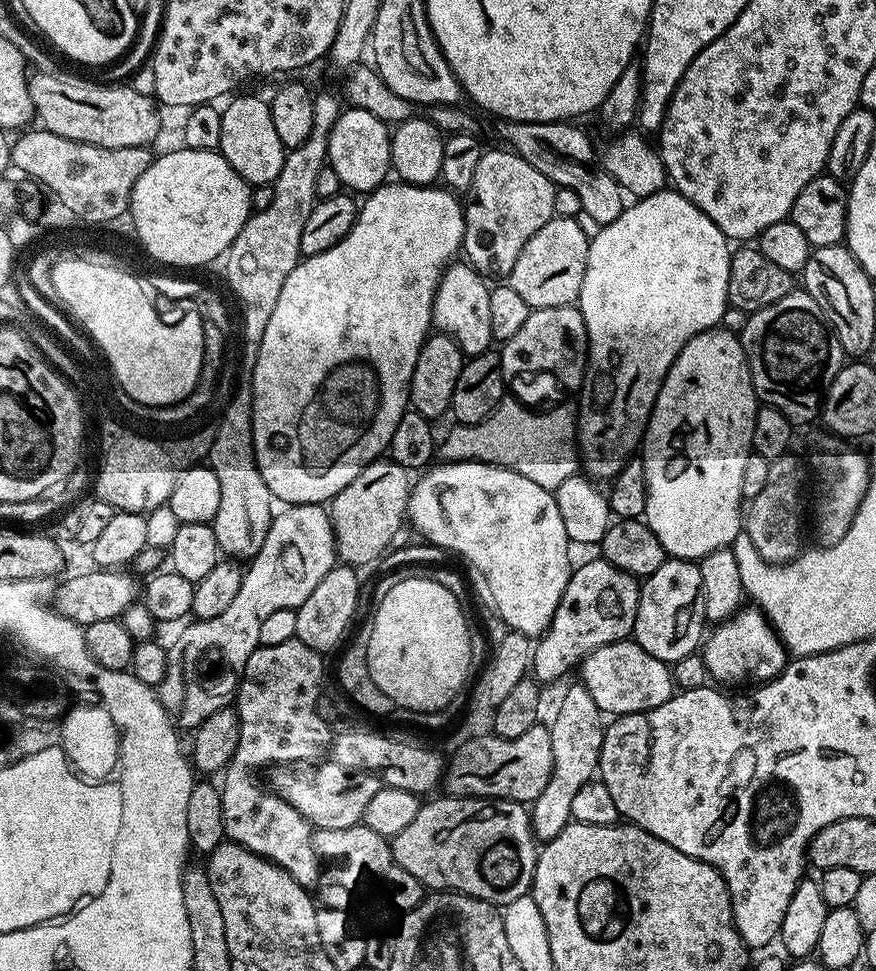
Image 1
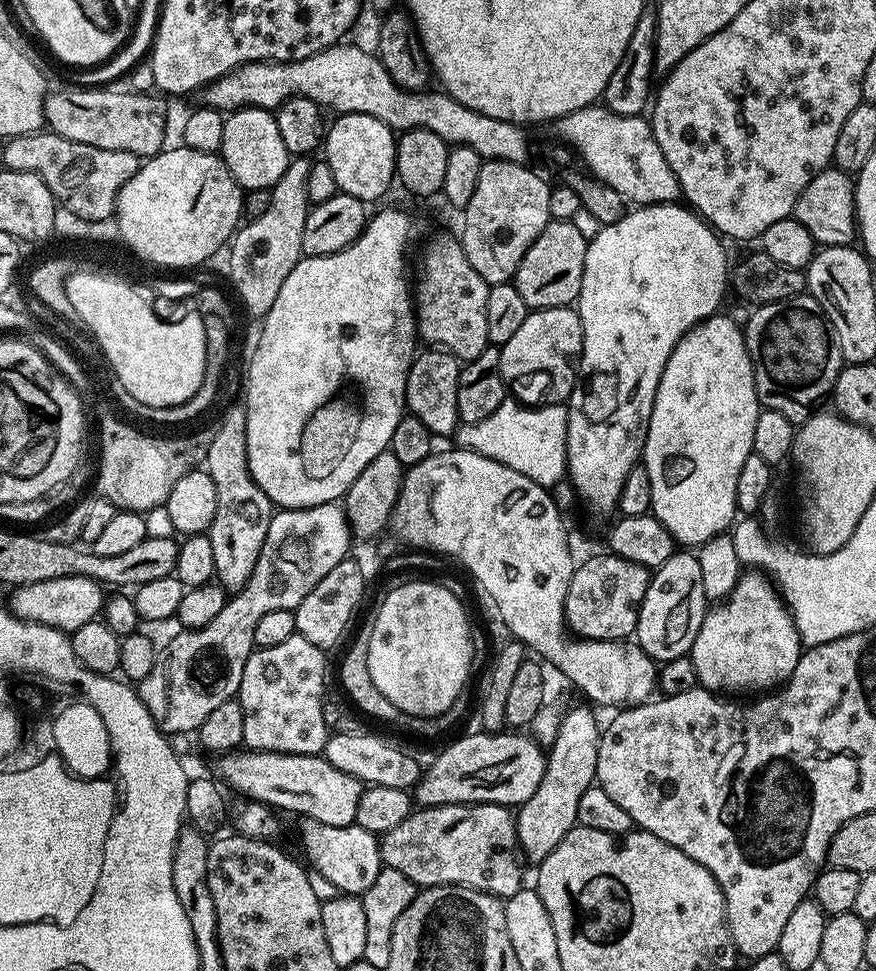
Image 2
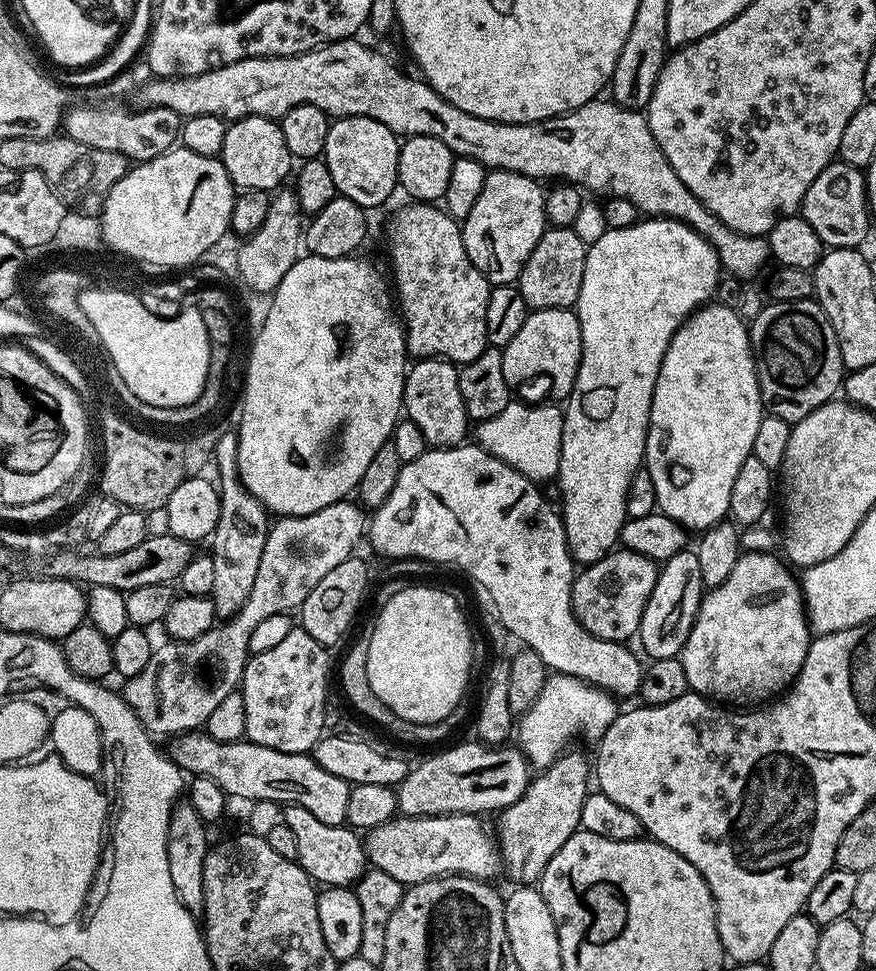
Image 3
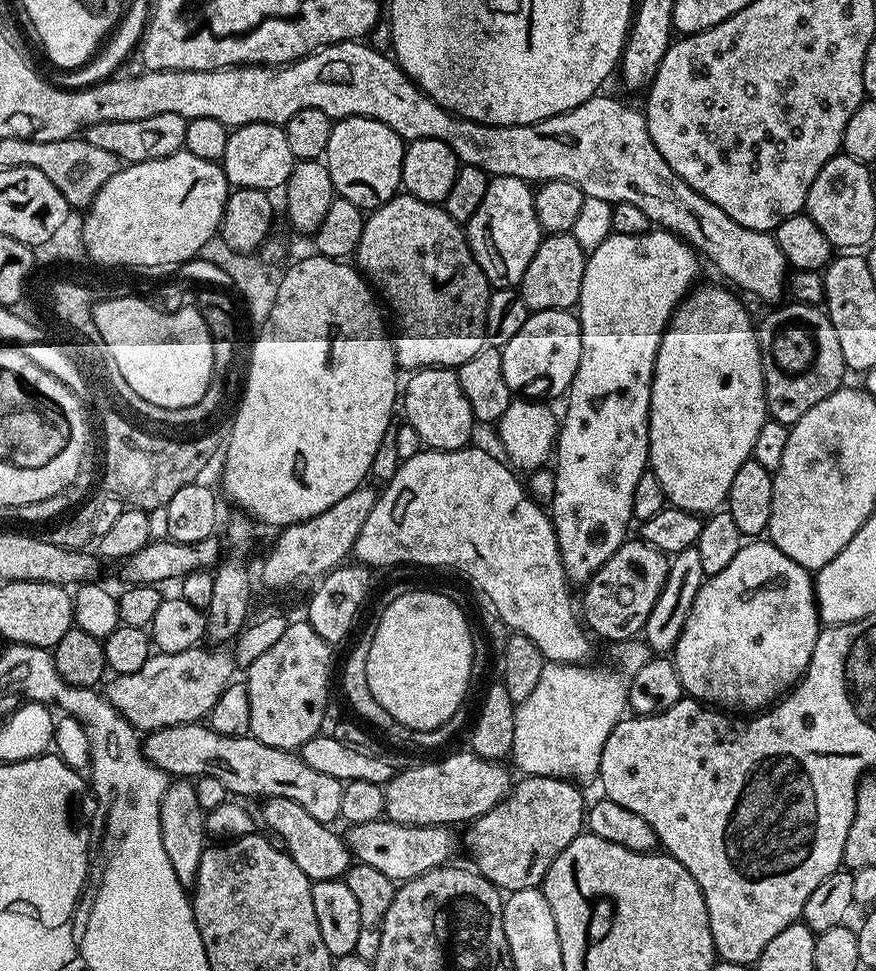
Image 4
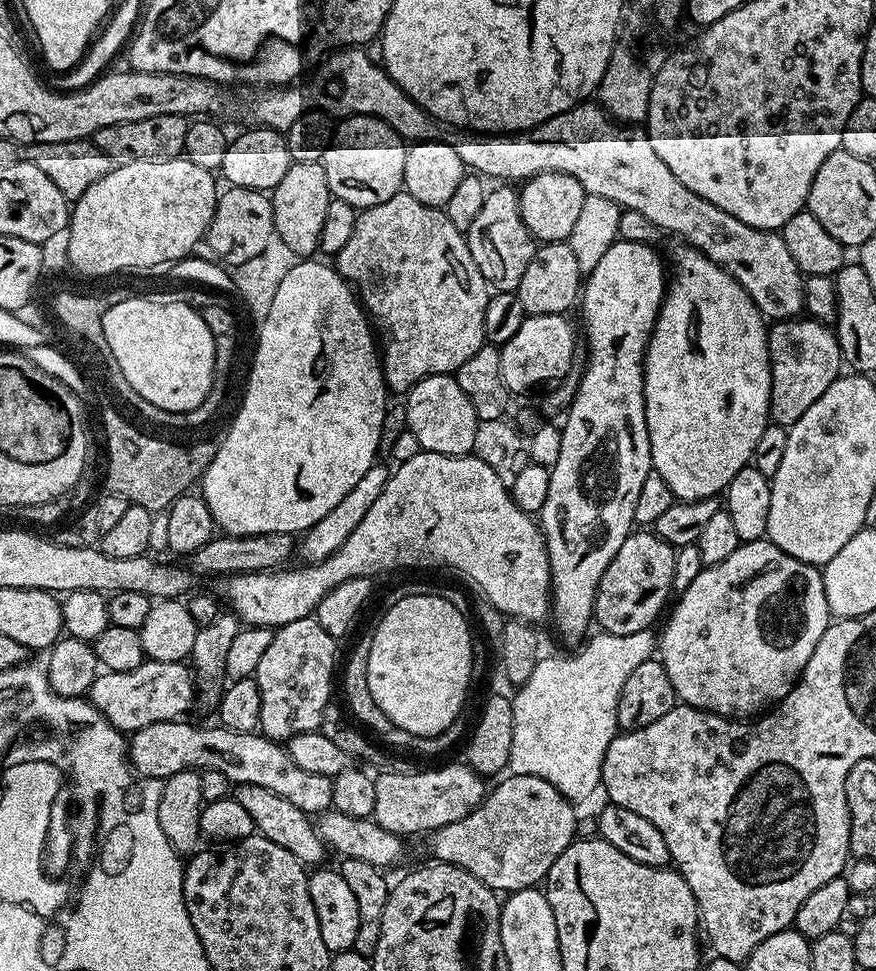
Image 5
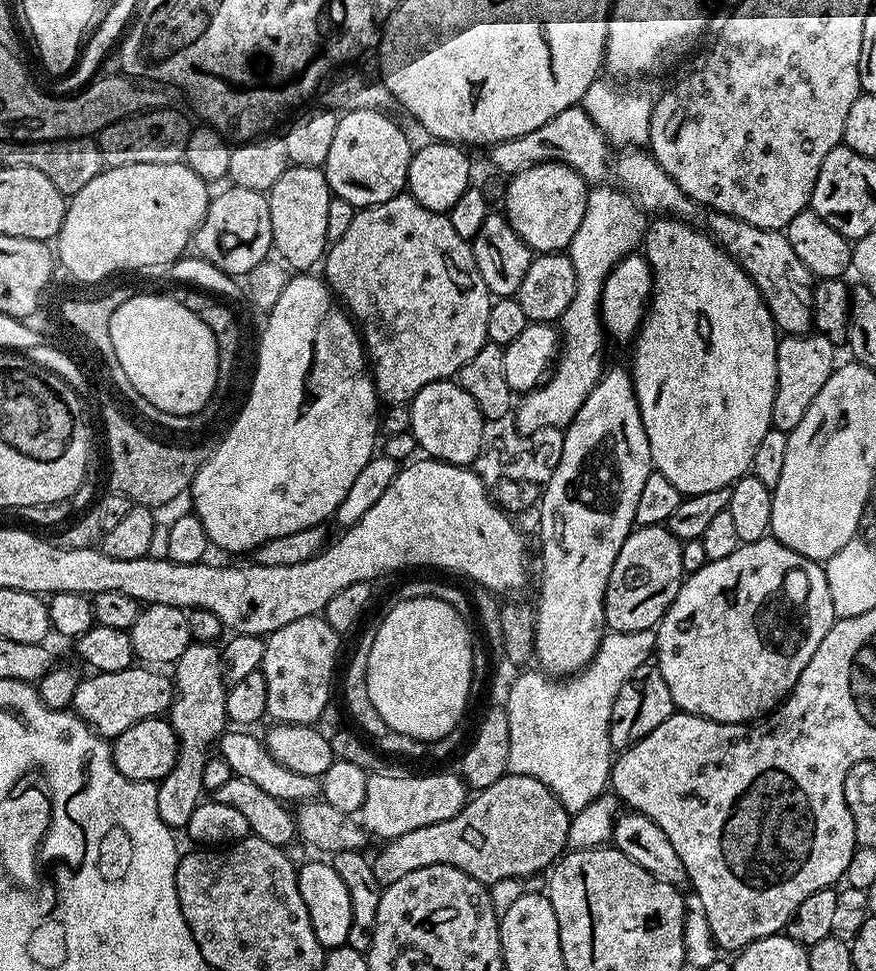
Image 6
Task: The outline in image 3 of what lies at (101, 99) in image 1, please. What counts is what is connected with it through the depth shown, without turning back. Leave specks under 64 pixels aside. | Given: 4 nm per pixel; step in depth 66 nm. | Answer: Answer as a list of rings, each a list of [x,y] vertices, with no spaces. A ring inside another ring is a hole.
[[[108,104],[105,108],[76,108],[67,113],[62,132],[74,138],[74,142],[82,142],[82,146],[94,146],[94,150],[114,150],[114,154],[122,154],[129,162],[153,160],[169,152],[177,143],[181,116],[165,108],[140,108],[135,111],[119,108],[116,104]]]

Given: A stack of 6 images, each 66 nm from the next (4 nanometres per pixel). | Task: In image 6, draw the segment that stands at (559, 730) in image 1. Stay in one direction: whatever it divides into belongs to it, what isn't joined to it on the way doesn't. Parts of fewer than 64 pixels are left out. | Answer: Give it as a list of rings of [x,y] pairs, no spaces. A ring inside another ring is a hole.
[[[509,774],[498,778],[494,786],[479,789],[464,809],[454,814],[454,818],[446,818],[430,826],[418,826],[418,830],[410,830],[410,834],[402,834],[387,841],[383,845],[384,849],[377,856],[371,857],[374,878],[378,878],[381,886],[387,886],[398,882],[398,878],[406,878],[406,874],[414,870],[439,864],[454,866],[485,886],[491,886],[500,879],[535,876],[551,869],[564,855],[568,848],[569,819],[569,812],[563,808],[562,802],[538,778]]]

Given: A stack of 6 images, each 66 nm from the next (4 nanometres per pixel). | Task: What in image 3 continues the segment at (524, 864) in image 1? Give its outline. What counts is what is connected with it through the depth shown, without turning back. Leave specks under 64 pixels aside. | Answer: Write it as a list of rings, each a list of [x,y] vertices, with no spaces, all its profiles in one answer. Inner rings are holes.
[[[459,812],[458,814],[442,814],[441,816],[405,816],[403,814],[397,815],[390,822],[382,822],[382,826],[374,826],[367,829],[363,833],[362,839],[364,841],[364,853],[368,856],[369,865],[378,870],[386,870],[386,874],[390,874],[390,878],[398,878],[398,882],[402,882],[405,886],[413,884],[421,884],[427,880],[433,880],[439,876],[471,876],[474,880],[486,880],[489,882],[495,881],[496,875],[501,875],[502,861],[500,858],[500,841],[497,833],[488,829],[488,824],[483,815],[475,812]]]

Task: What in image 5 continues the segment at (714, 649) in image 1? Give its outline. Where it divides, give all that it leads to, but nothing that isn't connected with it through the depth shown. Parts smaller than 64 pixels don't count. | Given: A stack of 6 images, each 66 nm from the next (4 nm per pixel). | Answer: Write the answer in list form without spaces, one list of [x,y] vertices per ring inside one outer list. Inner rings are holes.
[[[767,538],[741,542],[738,550],[734,550],[734,554],[730,554],[730,558],[703,568],[698,574],[698,578],[694,578],[694,582],[690,582],[690,586],[683,589],[679,596],[681,596],[680,602],[673,610],[672,617],[669,618],[668,625],[664,628],[664,633],[659,633],[658,659],[664,665],[666,674],[670,674],[670,686],[674,686],[679,703],[729,718],[752,718],[784,700],[786,694],[790,694],[790,690],[804,673],[806,662],[810,662],[810,654],[814,654],[814,646],[818,646],[818,638],[822,638],[822,634],[830,623],[821,569],[817,565],[807,564],[786,554]]]

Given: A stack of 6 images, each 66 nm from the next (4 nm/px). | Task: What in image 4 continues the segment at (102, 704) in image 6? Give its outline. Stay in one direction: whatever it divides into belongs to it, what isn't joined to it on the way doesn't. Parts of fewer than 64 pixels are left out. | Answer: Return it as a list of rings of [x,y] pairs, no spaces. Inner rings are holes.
[[[204,647],[177,652],[157,651],[148,657],[142,670],[134,670],[134,674],[113,675],[112,681],[107,681],[106,699],[141,734],[203,721],[212,711],[214,702],[218,702],[222,690],[233,683],[232,671],[238,668],[233,653],[227,647]]]

